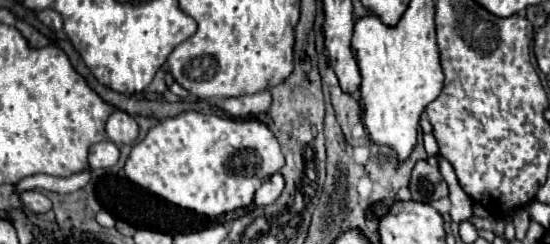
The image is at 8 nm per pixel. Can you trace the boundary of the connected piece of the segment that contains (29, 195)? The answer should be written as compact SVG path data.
M25 190L25 192L19 194L19 200L31 212L47 212L47 210L51 210L51 200L45 194L41 194L39 190Z

